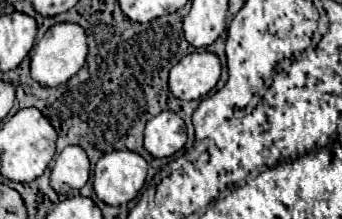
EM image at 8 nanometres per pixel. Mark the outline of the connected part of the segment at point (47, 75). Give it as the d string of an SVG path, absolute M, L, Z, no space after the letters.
M57 24L45 32L45 36L31 50L31 78L43 88L57 88L75 76L87 56L87 36L85 30L77 24Z

